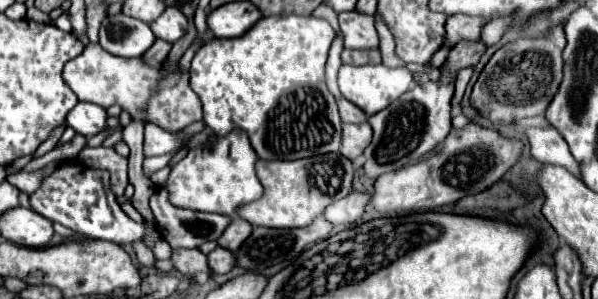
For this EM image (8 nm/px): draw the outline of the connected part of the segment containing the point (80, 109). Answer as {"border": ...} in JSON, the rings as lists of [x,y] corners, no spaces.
{"border":[[[77,103],[69,111],[67,125],[85,137],[93,137],[107,127],[107,111],[93,103]]]}

